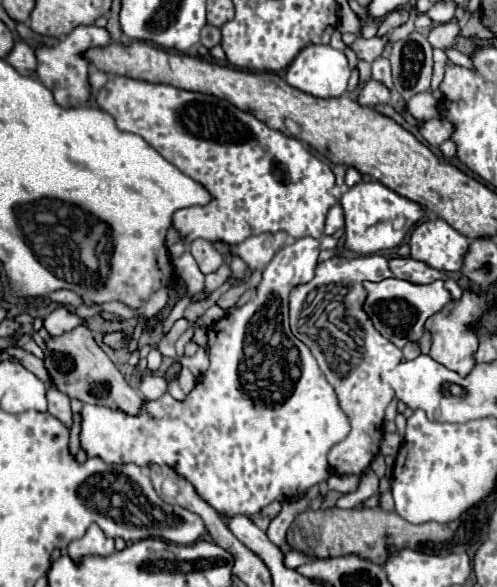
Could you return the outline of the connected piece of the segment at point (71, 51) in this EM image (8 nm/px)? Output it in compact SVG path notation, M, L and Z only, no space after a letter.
M80 25L72 33L60 39L54 47L38 47L36 59L36 77L42 81L44 87L48 87L54 95L54 101L64 107L80 107L90 101L90 81L88 81L88 65L90 61L84 57L84 53L90 47L106 47L110 43L108 31L100 29L96 25Z

